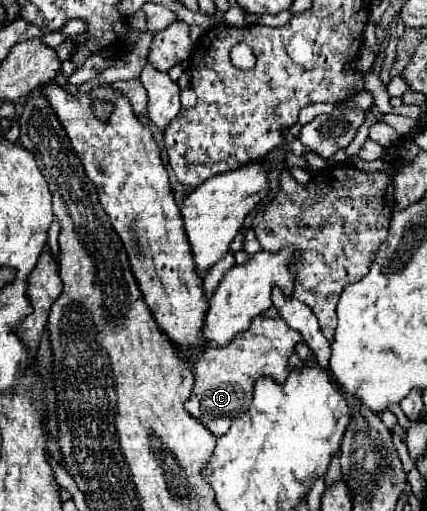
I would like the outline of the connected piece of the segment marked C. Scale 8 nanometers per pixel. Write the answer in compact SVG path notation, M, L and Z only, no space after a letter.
M258 316L254 326L246 334L238 334L226 346L208 346L196 360L196 382L192 396L186 402L186 410L198 418L216 438L226 434L232 418L240 418L252 404L254 382L262 376L272 378L274 382L284 382L288 378L288 358L294 352L296 344L302 342L302 336L286 326L286 322Z

